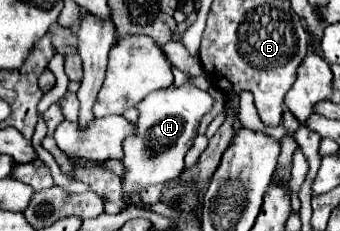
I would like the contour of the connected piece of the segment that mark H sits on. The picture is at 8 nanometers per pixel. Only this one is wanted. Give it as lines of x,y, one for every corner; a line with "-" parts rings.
186,81
184,85
176,87
170,85
166,89
160,89
156,93
150,93
136,105
138,109
138,121
136,133
132,137
124,139
124,179
122,189
124,197
136,195
140,189
152,185
152,183
166,183
176,179
184,169
184,155
192,147
196,129
200,125
200,119
212,109
214,99
208,91
202,91
192,81

